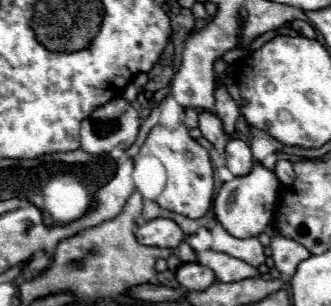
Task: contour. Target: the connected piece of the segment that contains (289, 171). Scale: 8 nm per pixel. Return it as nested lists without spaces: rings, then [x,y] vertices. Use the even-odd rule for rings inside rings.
[[[278,160],[278,164],[276,164],[276,176],[278,176],[278,180],[284,184],[284,186],[290,186],[290,184],[294,184],[294,178],[296,178],[296,174],[294,174],[294,166],[292,166],[292,162],[288,162],[288,160]]]

